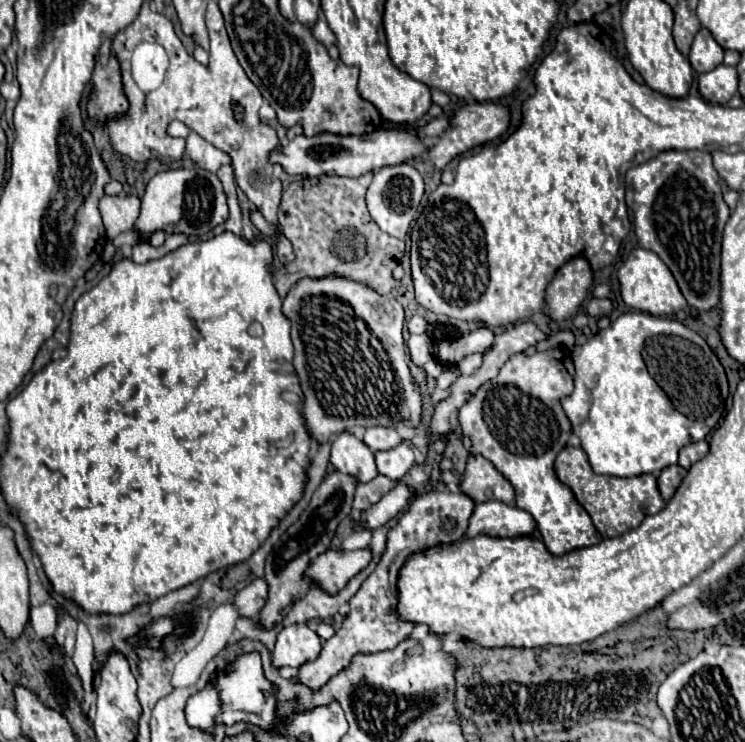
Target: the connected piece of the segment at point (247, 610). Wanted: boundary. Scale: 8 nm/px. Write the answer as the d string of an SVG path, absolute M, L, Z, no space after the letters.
M262 578L252 580L248 586L236 592L234 606L238 608L238 614L244 618L256 618L260 608L264 606L264 596L268 594L268 586Z

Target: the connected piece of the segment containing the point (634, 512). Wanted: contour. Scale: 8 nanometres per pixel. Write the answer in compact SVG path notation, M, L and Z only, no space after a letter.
M566 446L556 462L554 462L556 476L562 484L566 484L578 504L590 514L596 530L602 534L602 538L616 538L626 534L628 530L636 528L646 516L656 514L664 508L664 500L658 492L656 478L652 474L642 474L634 478L616 478L616 476L600 476L596 474L586 458L586 452L582 448L572 448Z

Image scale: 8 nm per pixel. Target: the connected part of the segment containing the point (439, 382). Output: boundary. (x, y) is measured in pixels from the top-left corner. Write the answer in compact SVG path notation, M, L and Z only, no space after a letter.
M443 367L442 373L436 378L436 388L447 389L460 375L460 370L456 367Z

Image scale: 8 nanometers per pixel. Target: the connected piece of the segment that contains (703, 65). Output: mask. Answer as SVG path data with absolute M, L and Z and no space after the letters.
M702 28L692 44L692 52L688 56L692 68L700 74L700 72L710 72L712 68L720 66L724 58L724 48L718 46L718 42L714 40L714 36L710 34L708 28Z

